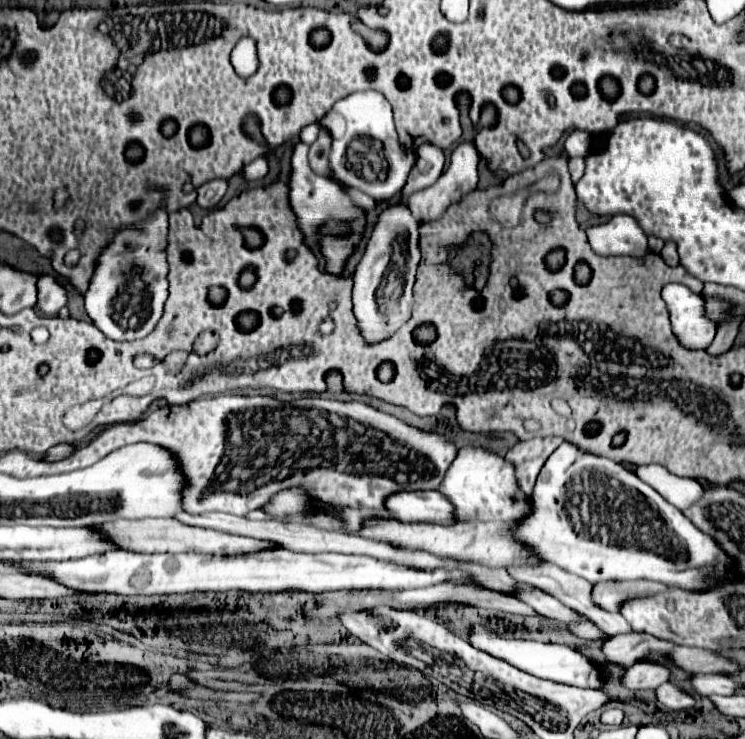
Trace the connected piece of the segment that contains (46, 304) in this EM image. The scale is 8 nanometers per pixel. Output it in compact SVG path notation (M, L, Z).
M51 274L39 278L39 302L37 308L45 316L57 316L59 310L66 306L67 289Z

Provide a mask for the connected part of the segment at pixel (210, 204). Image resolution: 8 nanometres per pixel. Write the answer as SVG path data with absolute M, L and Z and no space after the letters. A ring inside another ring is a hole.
M211 180L211 182L205 182L201 188L199 188L199 198L197 198L197 204L201 208L215 208L219 204L219 200L223 198L227 190L227 182L225 180Z

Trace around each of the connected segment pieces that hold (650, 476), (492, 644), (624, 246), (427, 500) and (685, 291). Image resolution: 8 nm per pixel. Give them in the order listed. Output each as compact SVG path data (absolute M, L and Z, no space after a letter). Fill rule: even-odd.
M639 466L637 476L679 510L685 510L685 506L691 506L693 502L697 502L697 498L701 498L703 486L697 480L673 476L663 466Z
M469 624L469 644L481 652L493 654L495 658L531 674L543 680L553 680L559 684L567 686L577 686L577 688L603 688L605 678L599 672L599 668L587 660L579 650L571 646L561 646L561 644L543 644L543 642L533 642L533 640L521 640L521 638L507 638L497 634L491 626L487 624Z
M617 214L601 226L587 228L587 238L599 256L645 256L649 252L645 232L629 214Z
M401 492L391 494L385 504L395 518L417 524L455 524L455 506L441 492Z
M667 284L661 297L669 308L673 332L685 348L705 350L715 336L715 322L705 316L705 302L683 284Z

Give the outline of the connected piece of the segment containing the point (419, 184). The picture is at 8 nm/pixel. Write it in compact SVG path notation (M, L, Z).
M423 144L417 148L415 152L415 164L409 173L407 184L403 188L403 200L409 198L409 194L413 194L415 190L423 190L427 186L431 186L439 174L443 172L443 164L445 164L445 156L441 148L435 148L431 144Z

